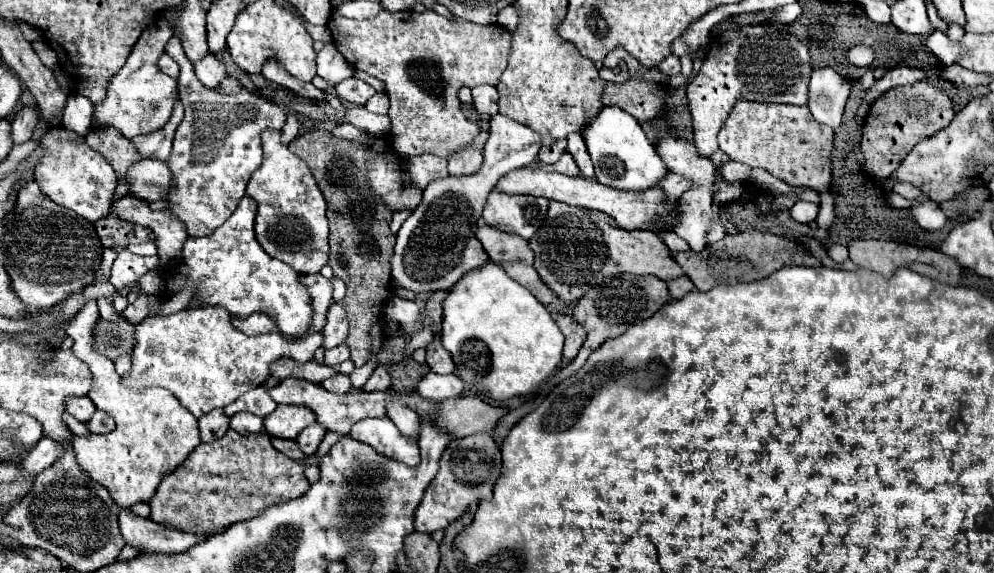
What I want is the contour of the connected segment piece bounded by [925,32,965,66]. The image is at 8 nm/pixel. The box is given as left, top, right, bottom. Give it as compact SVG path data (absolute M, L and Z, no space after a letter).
M937 32L937 34L931 34L927 40L925 40L925 46L947 66L951 64L957 64L957 58L961 56L961 42L951 42L943 32Z

